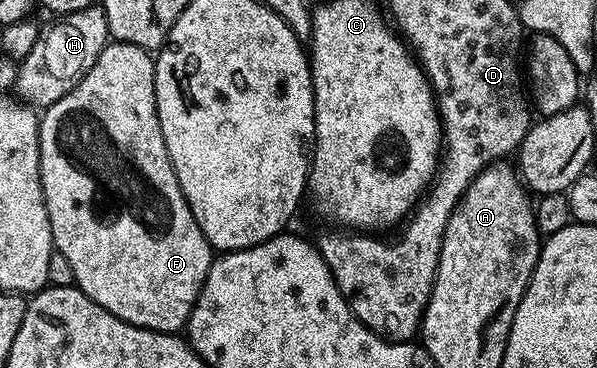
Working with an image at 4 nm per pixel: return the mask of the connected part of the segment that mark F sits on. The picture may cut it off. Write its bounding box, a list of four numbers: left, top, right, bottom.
[40,41,212,333]

